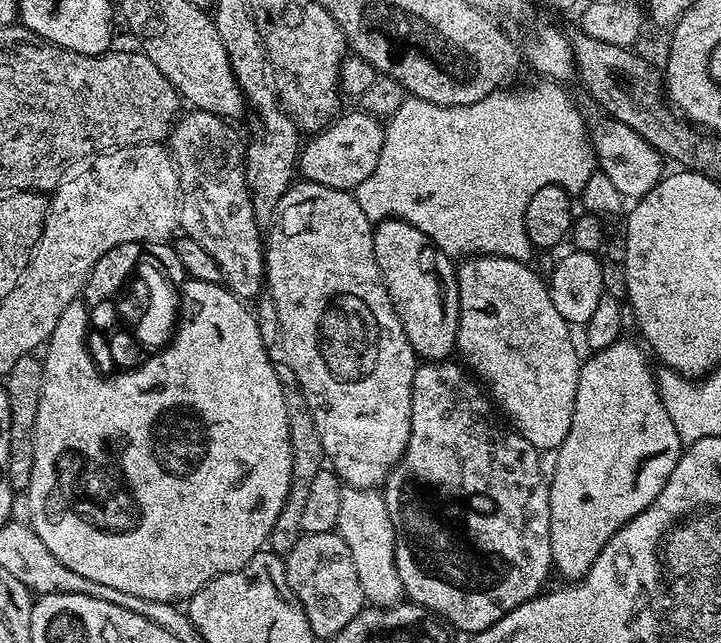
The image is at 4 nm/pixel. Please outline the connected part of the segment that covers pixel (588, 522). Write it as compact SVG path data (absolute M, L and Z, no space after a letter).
M621 338L602 350L592 352L589 355L589 360L587 357L581 363L570 434L566 434L566 438L554 452L556 465L550 468L550 483L548 486L548 497L550 498L550 550L552 551L552 562L555 571L557 573L560 571L565 576L563 579L568 582L582 579L594 566L598 554L602 554L606 542L610 542L610 538L614 538L614 534L618 530L622 530L622 526L626 526L626 522L630 522L635 516L642 514L652 505L654 498L658 498L658 494L662 494L662 486L666 486L666 482L670 478L670 474L674 470L682 451L682 441L678 430L674 430L674 422L670 422L670 414L666 414L666 406L662 404L660 391L656 385L656 372L654 368L648 365L648 360L650 361L649 353L639 343L637 344L632 340L627 340L627 338Z

